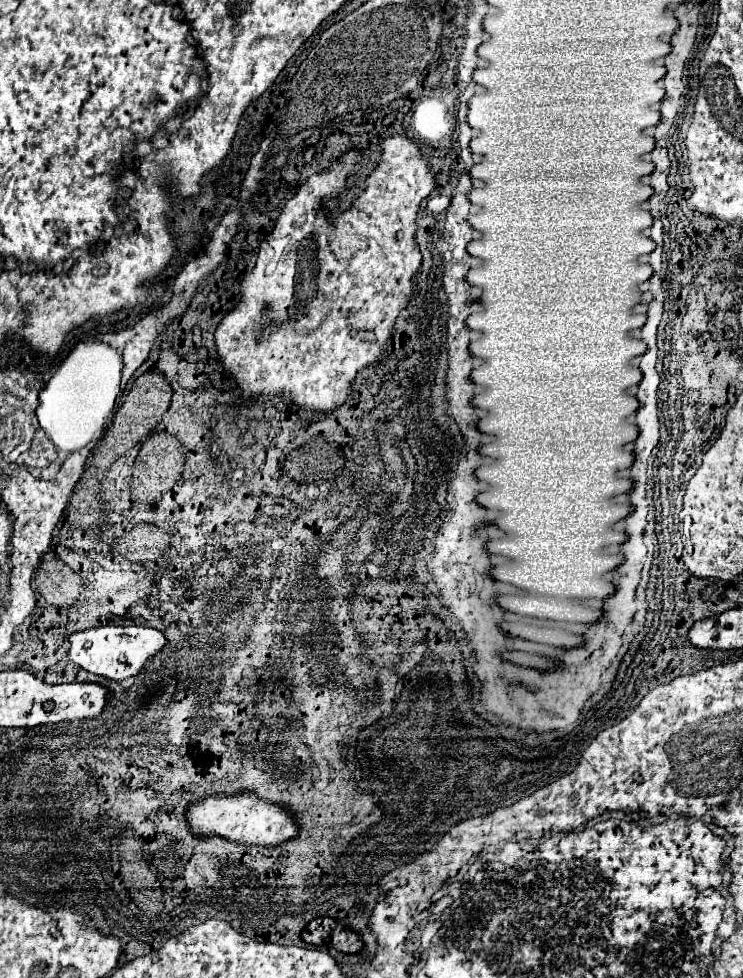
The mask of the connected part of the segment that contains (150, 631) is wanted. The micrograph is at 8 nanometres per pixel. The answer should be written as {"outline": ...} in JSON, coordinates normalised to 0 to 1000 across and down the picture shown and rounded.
{"outline":[[[136,640],[136,642],[122,642],[112,646],[101,646],[93,652],[96,663],[93,663],[93,673],[133,691],[144,691],[149,695],[168,695],[174,691],[182,691],[195,685],[198,677],[203,677],[217,663],[225,658],[225,652],[217,644],[211,642],[195,642],[195,640]]]}

